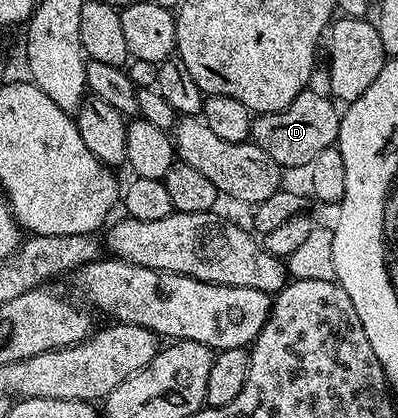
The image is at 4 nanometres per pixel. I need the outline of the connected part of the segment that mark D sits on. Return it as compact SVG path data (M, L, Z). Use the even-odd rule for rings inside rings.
M305 90L276 112L260 112L251 121L250 143L255 144L273 162L277 162L280 169L303 168L306 169L321 154L321 150L332 147L339 139L339 121L341 119L340 109L336 101L330 95L322 96L319 92Z

